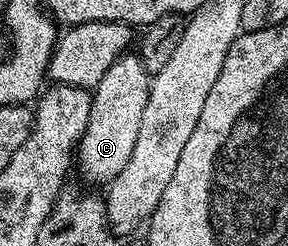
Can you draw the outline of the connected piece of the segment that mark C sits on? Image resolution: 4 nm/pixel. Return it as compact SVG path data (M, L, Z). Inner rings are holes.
M124 54L100 78L92 89L90 118L81 135L81 172L93 184L108 185L131 162L131 150L139 139L139 126L143 123L143 110L147 110L150 73L146 72L140 55Z

